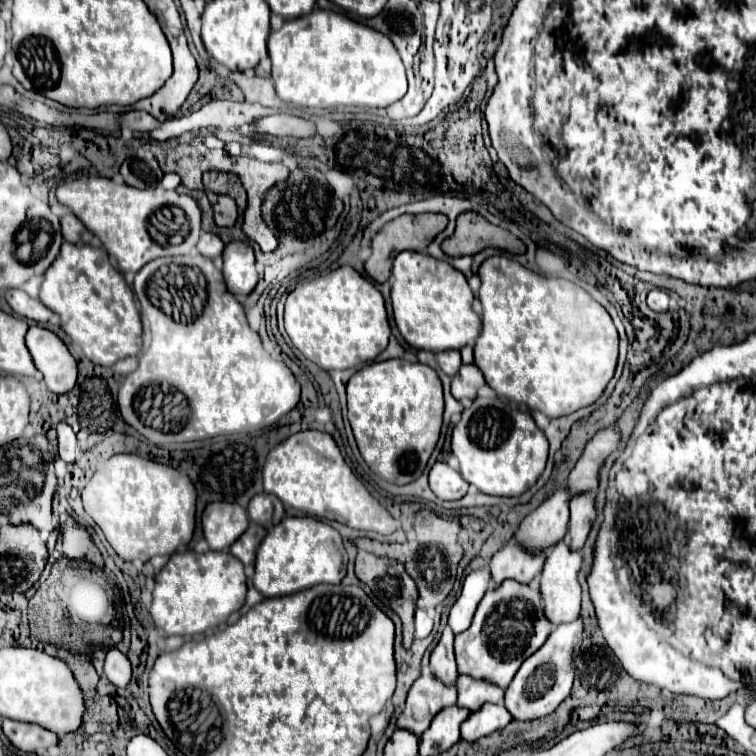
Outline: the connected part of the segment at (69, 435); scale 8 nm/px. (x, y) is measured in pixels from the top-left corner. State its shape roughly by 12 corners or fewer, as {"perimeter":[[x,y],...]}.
{"perimeter":[[66,422],[58,424],[58,450],[64,462],[76,460],[78,442]]}

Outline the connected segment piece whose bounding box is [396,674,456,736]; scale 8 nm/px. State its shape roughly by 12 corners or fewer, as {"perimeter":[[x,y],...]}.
{"perimeter":[[424,674],[410,688],[396,726],[420,736],[456,704],[456,686]]}

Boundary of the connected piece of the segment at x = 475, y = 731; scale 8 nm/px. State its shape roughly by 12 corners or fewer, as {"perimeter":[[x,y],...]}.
{"perimeter":[[484,704],[460,726],[474,742],[502,730],[512,716],[504,706]]}

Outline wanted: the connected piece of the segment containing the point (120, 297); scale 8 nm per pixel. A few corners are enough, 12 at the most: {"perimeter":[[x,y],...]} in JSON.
{"perimeter":[[62,244],[40,300],[100,366],[136,356],[142,320],[104,248]]}

